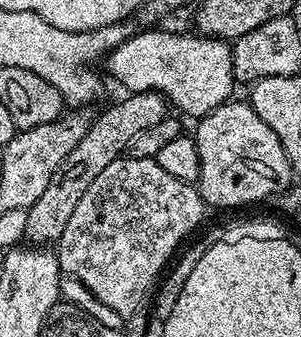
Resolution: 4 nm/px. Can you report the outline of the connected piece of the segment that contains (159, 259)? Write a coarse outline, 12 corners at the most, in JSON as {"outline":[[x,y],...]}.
{"outline":[[125,155],[54,252],[131,315],[199,223],[195,184]]}

